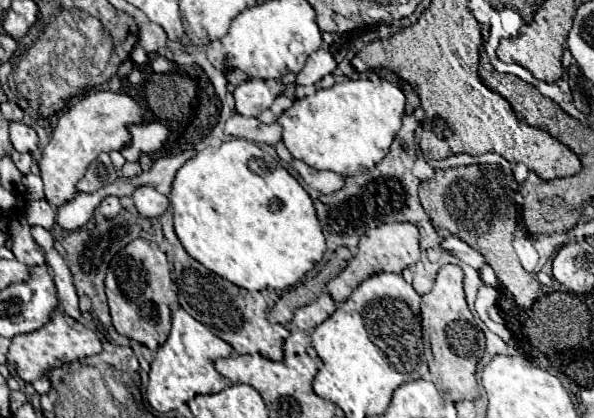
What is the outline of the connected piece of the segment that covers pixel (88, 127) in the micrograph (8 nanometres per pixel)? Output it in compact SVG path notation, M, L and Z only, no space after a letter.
M109 89L95 91L77 101L69 111L65 111L57 127L51 133L49 145L39 161L41 179L45 183L45 197L51 205L59 207L75 197L77 181L85 175L85 169L99 153L111 153L123 149L131 141L129 125L143 121L141 105L125 93L115 93Z

